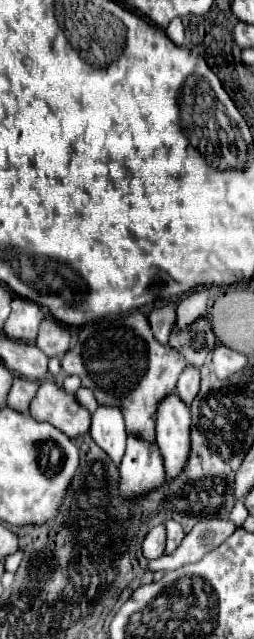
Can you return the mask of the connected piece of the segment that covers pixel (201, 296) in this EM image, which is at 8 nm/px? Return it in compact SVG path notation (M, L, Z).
M198 287L196 291L188 293L186 299L182 299L182 303L178 303L178 317L176 317L174 331L182 331L182 327L188 327L194 319L204 317L204 313L206 313L206 299L208 299L206 289Z

